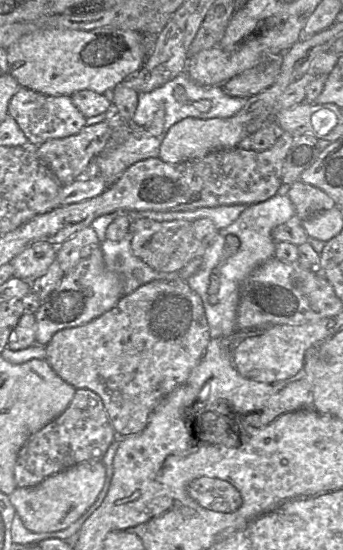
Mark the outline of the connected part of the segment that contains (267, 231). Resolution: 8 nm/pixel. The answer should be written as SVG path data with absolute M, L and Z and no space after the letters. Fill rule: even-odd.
M276 194L272 198L262 202L247 205L224 205L217 207L205 207L187 211L130 211L126 213L132 221L141 218L153 219L158 222L172 220L195 221L206 218L211 220L220 230L217 237L209 244L209 249L202 256L201 268L191 276L187 282L202 299L206 319L210 328L211 338L229 336L238 331L237 308L239 304L240 290L247 277L261 264L275 257L276 243L273 240L272 230L296 217L293 203L287 194ZM229 236L236 236L239 239L239 248L235 254L224 256L224 249ZM213 276L219 280L218 303L215 305L209 302L209 287Z

